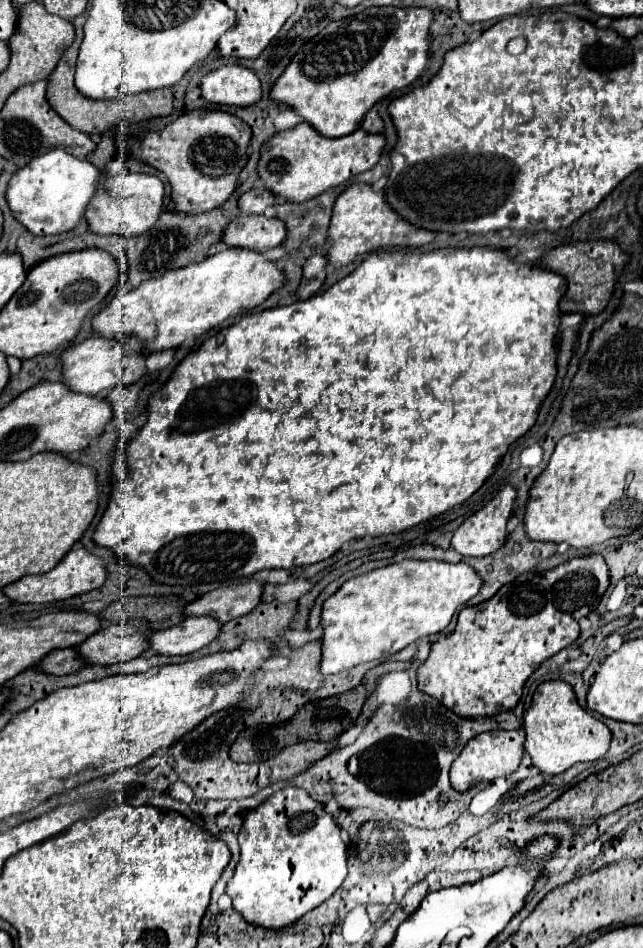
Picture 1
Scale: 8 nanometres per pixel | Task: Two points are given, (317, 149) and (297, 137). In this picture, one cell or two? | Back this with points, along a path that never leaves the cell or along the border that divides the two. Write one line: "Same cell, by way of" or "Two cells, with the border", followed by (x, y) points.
Same cell, by way of (316, 149), (311, 136)

